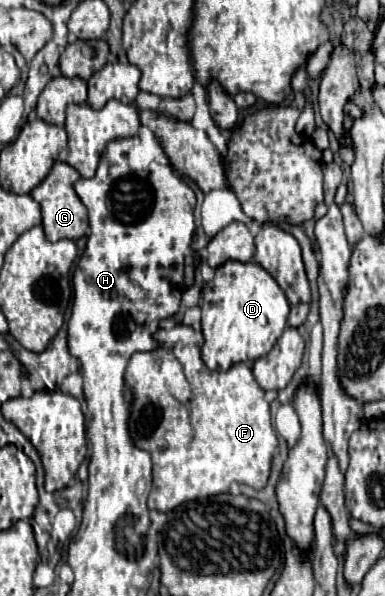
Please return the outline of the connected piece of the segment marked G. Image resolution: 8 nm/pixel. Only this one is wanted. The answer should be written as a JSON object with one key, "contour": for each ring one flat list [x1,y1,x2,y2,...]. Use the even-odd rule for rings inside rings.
{"contour":[[57,160,51,168,51,172,47,174,47,178,35,186,31,190,31,196,41,204,43,210,43,228,45,228,45,236,51,242,57,242,61,238,69,238,69,240,77,240,81,236,87,234,87,208,83,206,83,202,79,200,79,196,73,190,75,180,79,180,81,174,71,168,67,162]]}

